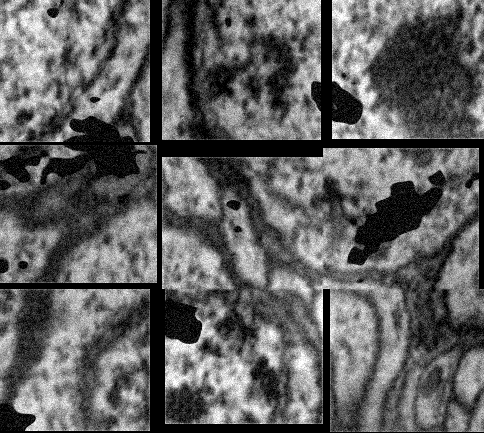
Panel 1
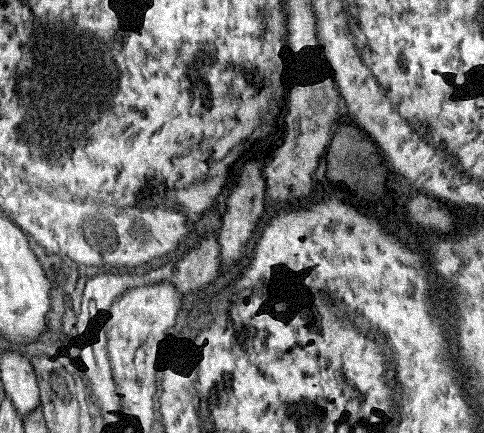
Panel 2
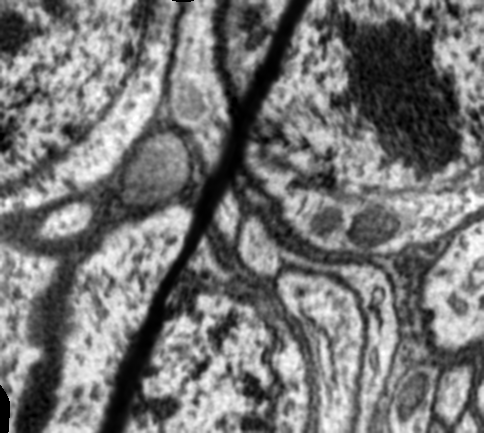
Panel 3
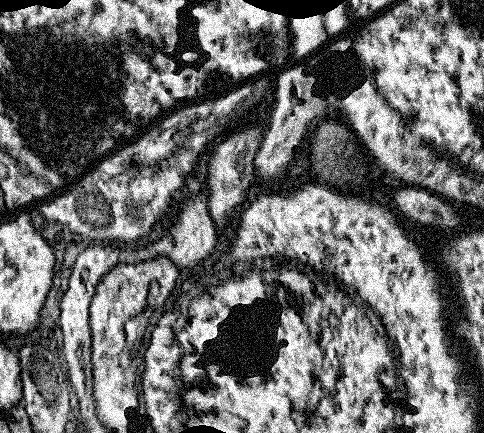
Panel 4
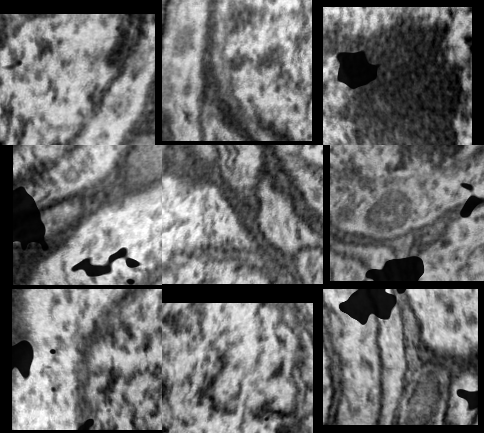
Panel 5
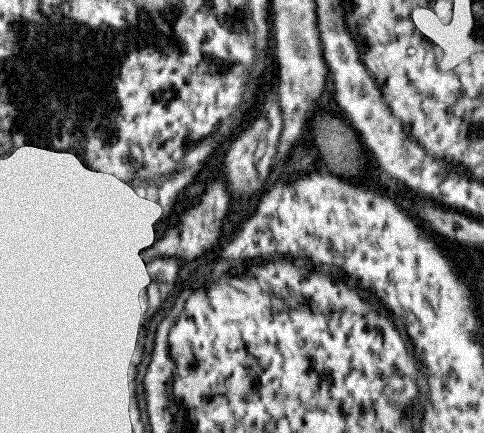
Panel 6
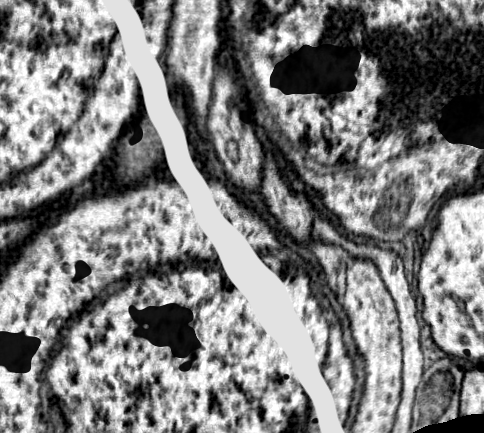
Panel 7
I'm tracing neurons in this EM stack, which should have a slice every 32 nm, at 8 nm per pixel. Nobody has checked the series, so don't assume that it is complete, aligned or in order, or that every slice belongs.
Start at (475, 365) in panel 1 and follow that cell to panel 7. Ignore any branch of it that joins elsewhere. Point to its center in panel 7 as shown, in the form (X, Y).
(475, 399)

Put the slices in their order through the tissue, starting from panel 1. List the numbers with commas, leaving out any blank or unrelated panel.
1, 2, 3, 4, 5, 6, 7

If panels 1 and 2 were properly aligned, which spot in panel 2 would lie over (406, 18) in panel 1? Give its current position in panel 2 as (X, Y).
(86, 23)

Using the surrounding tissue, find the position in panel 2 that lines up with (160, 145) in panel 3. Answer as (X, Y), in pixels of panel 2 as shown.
(349, 137)

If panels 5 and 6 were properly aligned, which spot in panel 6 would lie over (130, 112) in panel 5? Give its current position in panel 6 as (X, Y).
(350, 97)

